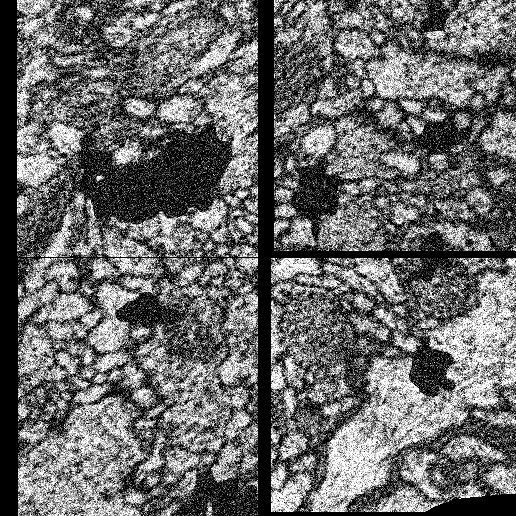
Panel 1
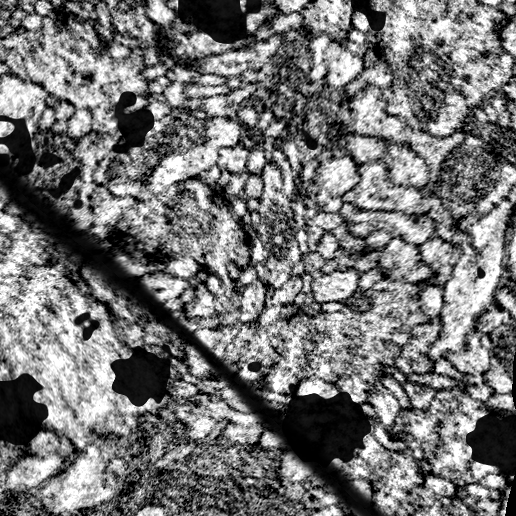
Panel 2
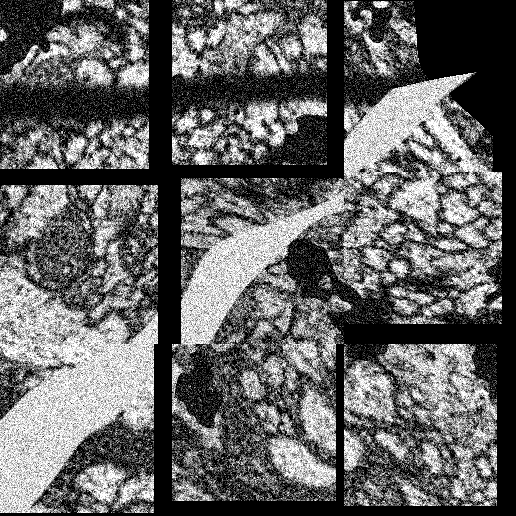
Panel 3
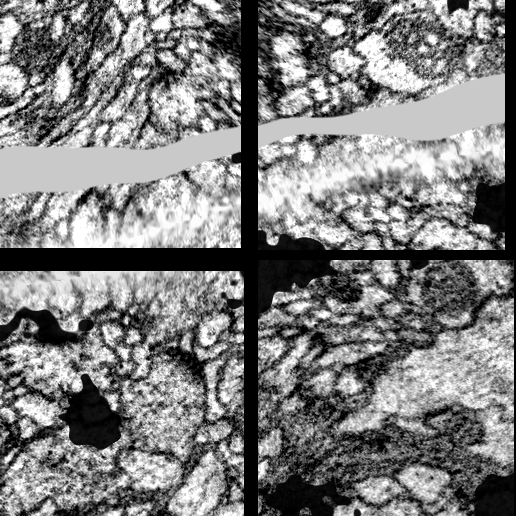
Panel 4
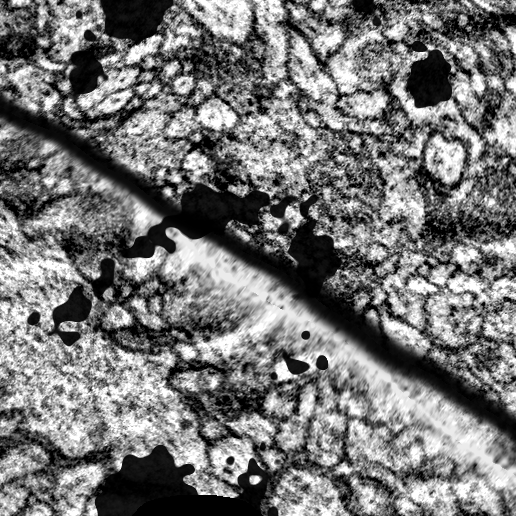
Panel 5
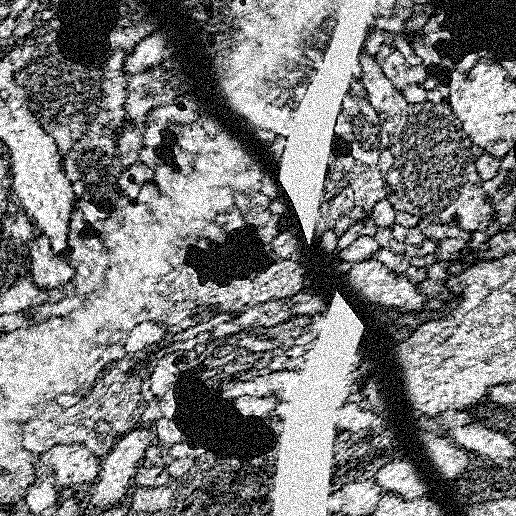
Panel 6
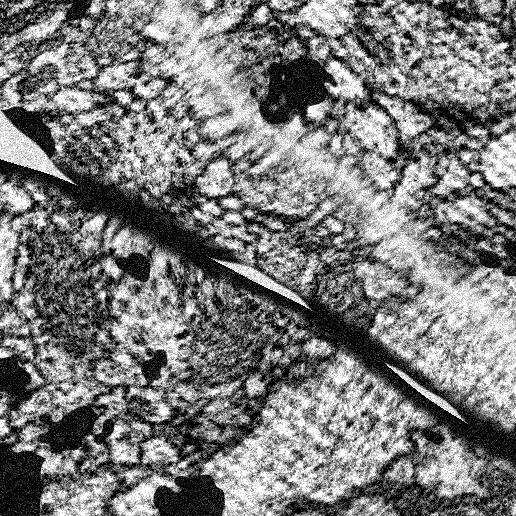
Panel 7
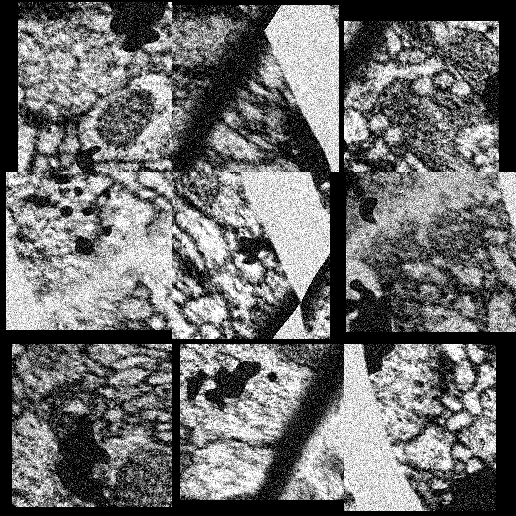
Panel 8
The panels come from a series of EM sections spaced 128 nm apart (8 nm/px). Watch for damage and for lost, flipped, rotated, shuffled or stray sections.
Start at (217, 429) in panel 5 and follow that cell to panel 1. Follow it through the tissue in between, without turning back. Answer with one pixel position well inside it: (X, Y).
(307, 462)

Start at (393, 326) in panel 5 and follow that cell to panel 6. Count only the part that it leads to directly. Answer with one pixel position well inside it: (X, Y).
(45, 194)

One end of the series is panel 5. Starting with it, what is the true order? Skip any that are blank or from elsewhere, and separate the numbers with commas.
5, 7, 1, 8, 3, 4, 2, 6

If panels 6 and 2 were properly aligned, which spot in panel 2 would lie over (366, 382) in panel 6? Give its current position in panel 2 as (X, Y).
(200, 413)

